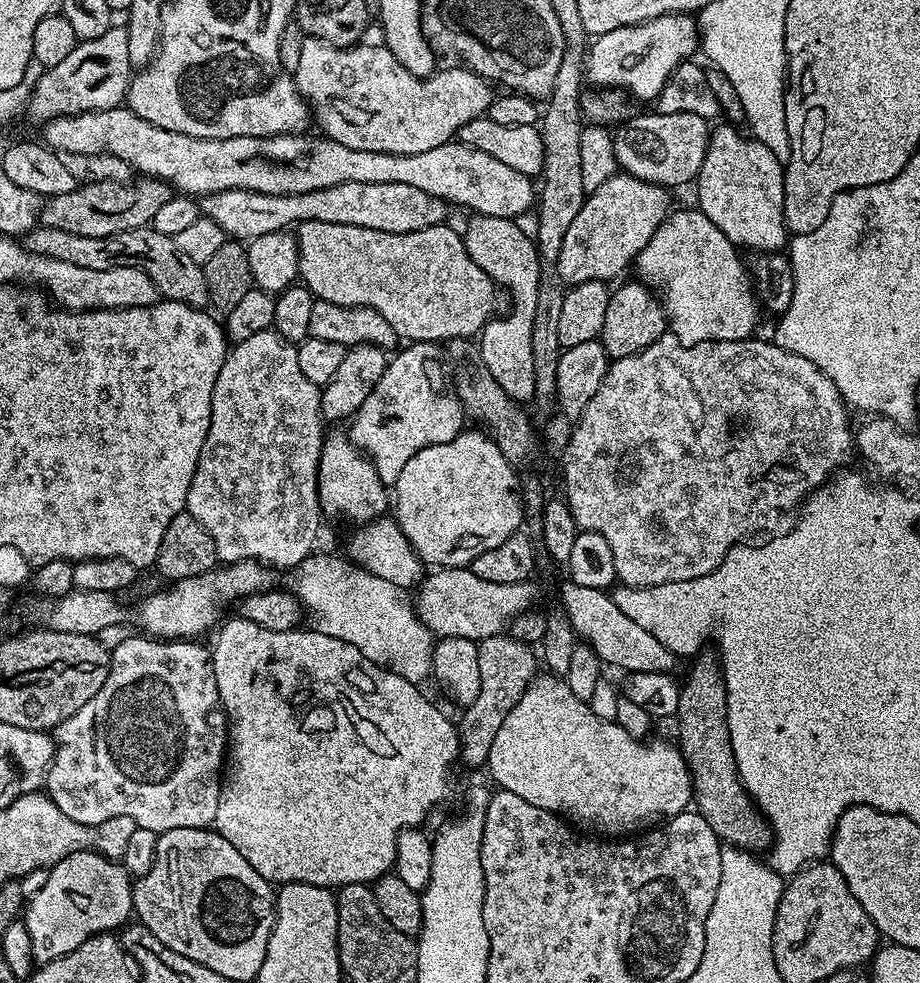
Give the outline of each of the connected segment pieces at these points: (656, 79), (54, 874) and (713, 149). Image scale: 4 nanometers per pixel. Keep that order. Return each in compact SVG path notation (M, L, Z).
M671 12L641 24L610 30L587 45L587 83L589 80L600 90L623 90L629 97L653 101L677 66L697 55L695 52L698 52L701 40L697 17L686 12Z
M89 850L70 854L47 869L45 876L48 877L22 909L22 923L32 940L33 953L41 961L47 962L73 952L92 936L119 929L133 915L133 881L120 866L117 861Z
M717 123L711 129L708 137L708 149L706 150L706 158L702 158L702 170L697 174L694 181L694 189L696 188L696 200L700 212L706 214L706 218L710 218L710 222L714 222L714 226L718 226L718 230L722 230L722 234L726 234L726 238L730 238L730 242L736 245L737 249L745 250L744 248L753 248L753 253L763 254L765 252L780 252L781 249L789 243L790 233L788 225L784 219L784 170L785 165L782 163L781 157L775 156L772 151L762 142L758 142L756 137L751 134L739 132L736 128L731 128L728 124Z

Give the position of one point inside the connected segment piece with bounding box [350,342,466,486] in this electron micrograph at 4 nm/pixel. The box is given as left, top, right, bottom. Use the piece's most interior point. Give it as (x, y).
(414, 406)

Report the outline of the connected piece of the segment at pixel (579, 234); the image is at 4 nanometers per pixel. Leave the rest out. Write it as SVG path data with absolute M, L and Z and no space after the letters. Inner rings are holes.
M627 174L612 176L606 182L602 182L598 190L587 193L582 210L578 210L574 222L570 222L570 227L566 230L566 238L562 238L562 250L554 266L560 280L568 286L595 280L612 282L615 276L622 275L627 268L629 271L646 242L654 238L654 230L658 230L658 226L662 226L662 222L668 216L670 205L667 195L669 196L669 193L661 185L651 184Z

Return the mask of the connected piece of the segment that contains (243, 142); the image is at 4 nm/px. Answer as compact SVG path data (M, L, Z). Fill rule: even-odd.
M127 106L83 112L77 116L59 116L56 120L47 121L43 128L43 143L57 153L117 156L128 164L129 169L136 171L137 168L140 171L137 173L154 180L163 180L165 184L172 185L177 193L193 198L203 198L211 192L222 190L254 190L262 194L285 196L338 186L346 182L402 182L406 186L426 190L426 194L434 194L434 198L449 205L461 204L462 207L469 208L469 213L477 216L493 215L494 218L516 220L531 204L533 207L538 196L533 177L518 174L518 170L506 166L506 162L498 162L498 158L490 158L490 154L459 142L434 146L434 150L426 150L422 154L399 156L374 150L350 150L350 146L342 146L342 142L329 140L323 134L304 136L305 134L284 132L281 136L239 136L207 140L190 134L178 134L174 130L162 130L162 126L154 126L138 118L138 114L131 112Z

